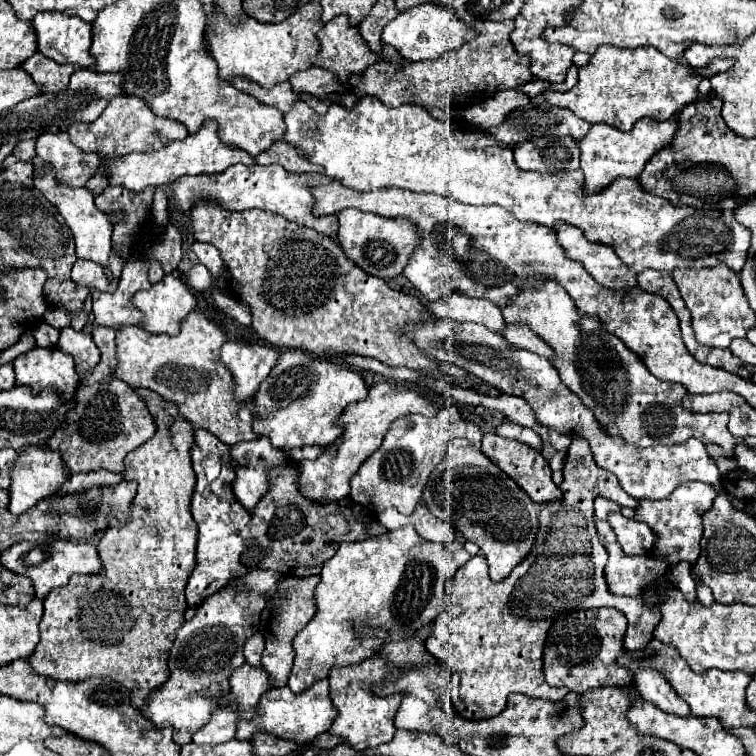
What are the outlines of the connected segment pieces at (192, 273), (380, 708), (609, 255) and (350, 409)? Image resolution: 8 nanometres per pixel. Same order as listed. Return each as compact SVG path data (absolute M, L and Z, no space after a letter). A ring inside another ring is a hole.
M194 264L188 272L182 274L186 279L186 283L197 292L204 292L210 288L212 284L212 274L208 272L208 268L204 268L202 264Z
M370 658L356 666L346 666L346 668L332 668L330 670L330 698L332 704L338 712L336 720L330 726L330 734L342 738L344 744L352 746L354 750L366 750L366 748L374 748L380 746L384 742L390 742L396 728L394 728L394 716L398 712L400 700L402 696L394 694L394 696L386 696L386 698L378 698L374 696L370 690L374 686L380 686L386 680L392 680L400 674L399 670L392 670L384 658Z
M560 224L556 226L556 236L566 256L578 260L588 274L600 284L610 290L632 290L638 286L638 278L634 270L630 270L610 246L586 242L586 236L576 226Z
M382 382L370 388L366 400L360 400L356 404L346 406L346 410L338 418L338 426L344 428L340 436L340 444L332 448L324 448L322 454L316 460L300 460L298 462L298 488L304 498L310 498L314 502L338 502L350 494L350 480L362 466L362 462L380 446L388 426L406 414L424 414L434 416L436 406L424 396L420 390L408 386L408 384L394 384L394 382Z

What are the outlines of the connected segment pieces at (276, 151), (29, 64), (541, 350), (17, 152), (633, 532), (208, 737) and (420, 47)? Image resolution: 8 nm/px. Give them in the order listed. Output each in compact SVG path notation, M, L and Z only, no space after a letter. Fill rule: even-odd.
M274 142L274 146L258 154L254 160L258 164L280 164L288 172L322 172L322 166L304 160L296 148L286 142Z
M36 52L30 60L26 60L22 68L32 76L32 80L42 88L44 94L54 94L54 92L64 90L74 72L74 66L56 64L54 60L46 58L40 52Z
M506 326L506 330L504 330L504 338L506 338L510 344L520 346L520 348L526 348L526 350L530 350L530 352L536 352L536 354L540 354L540 356L546 356L546 358L552 356L550 348L548 348L544 342L540 342L538 336L534 336L528 328Z
M30 138L30 140L20 140L20 142L16 144L16 148L14 148L12 154L14 154L18 160L32 160L32 158L34 158L34 144L36 144L34 138Z
M620 512L608 514L608 524L612 526L622 550L626 554L644 554L654 546L654 532L644 524L632 518L624 518Z
M230 708L214 710L210 722L206 726L202 726L194 734L192 740L196 744L224 744L224 742L232 740L236 734L236 720L238 720L238 714L232 712Z
M414 6L414 10L400 12L394 20L390 20L384 30L382 30L382 42L394 46L400 56L408 62L424 62L424 60L434 60L440 58L446 50L458 48L466 42L472 42L476 38L476 30L460 22L454 14L454 8L444 8L444 6Z

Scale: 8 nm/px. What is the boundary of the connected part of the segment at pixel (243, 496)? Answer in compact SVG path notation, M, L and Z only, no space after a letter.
M268 436L230 446L230 458L236 472L232 492L248 512L252 512L266 490L270 490L270 470L290 460L288 454L270 444Z

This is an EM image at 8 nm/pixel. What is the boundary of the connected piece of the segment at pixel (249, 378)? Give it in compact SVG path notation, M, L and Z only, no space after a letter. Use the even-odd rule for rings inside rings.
M232 340L222 346L220 360L230 370L236 382L232 394L238 404L252 400L260 382L274 368L278 354L280 352L272 346L250 344L244 340Z

